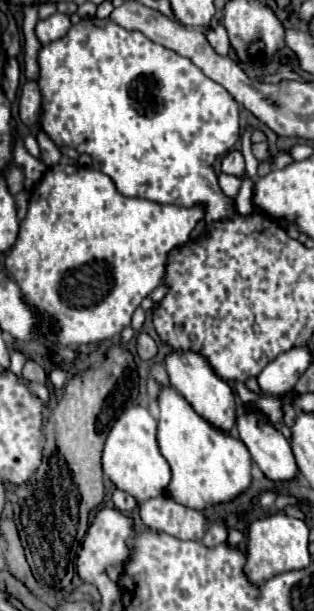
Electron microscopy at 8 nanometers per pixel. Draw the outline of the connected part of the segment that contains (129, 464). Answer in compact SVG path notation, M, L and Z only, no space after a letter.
M132 406L116 420L106 438L102 454L102 470L116 488L134 496L138 504L164 494L170 482L170 466L166 458L160 454L156 440L156 420L146 408Z

